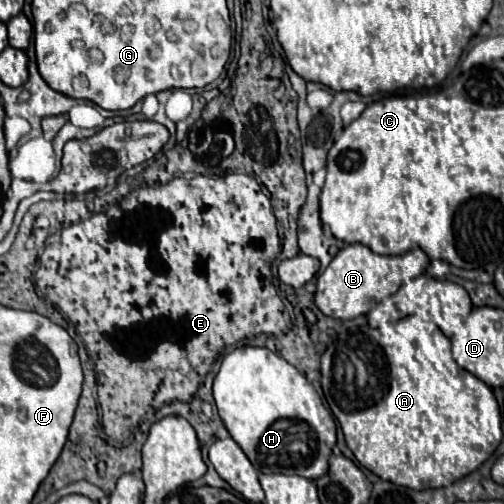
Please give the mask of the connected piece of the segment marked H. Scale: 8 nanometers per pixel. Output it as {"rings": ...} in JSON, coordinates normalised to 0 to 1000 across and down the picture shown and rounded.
{"rings":[[[472,688],[452,700],[425,752],[425,796],[460,871],[516,938],[567,938],[631,950],[651,931],[651,907],[667,879],[667,839],[615,756],[567,712],[520,688]]]}

